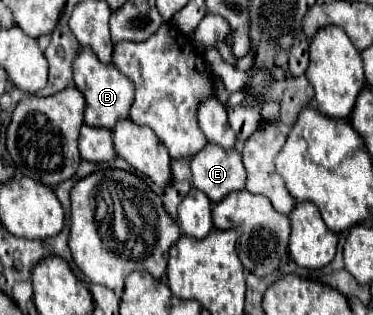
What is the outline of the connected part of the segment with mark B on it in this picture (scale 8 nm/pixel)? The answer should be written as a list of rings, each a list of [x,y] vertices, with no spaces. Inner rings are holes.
[[[83,47],[73,61],[73,81],[75,81],[75,87],[85,95],[85,101],[87,101],[85,123],[89,127],[103,127],[113,131],[119,119],[129,117],[129,107],[133,99],[133,83],[123,73],[119,73],[113,65],[101,63],[97,55],[87,47]]]

